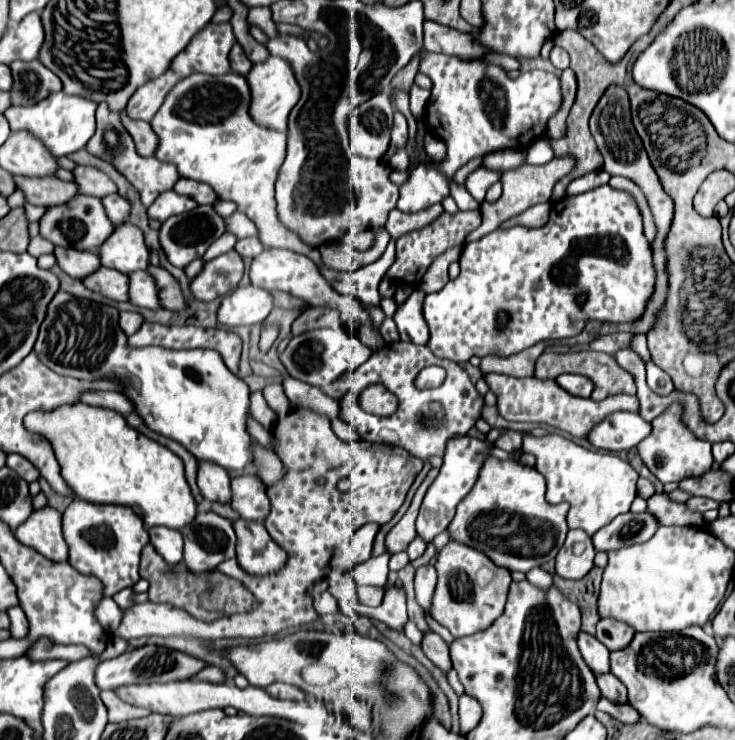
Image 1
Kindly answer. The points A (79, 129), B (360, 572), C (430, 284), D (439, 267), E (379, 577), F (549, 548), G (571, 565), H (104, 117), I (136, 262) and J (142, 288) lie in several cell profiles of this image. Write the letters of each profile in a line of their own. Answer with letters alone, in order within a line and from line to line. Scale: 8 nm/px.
A
B E
C D
F
G
H
I
J

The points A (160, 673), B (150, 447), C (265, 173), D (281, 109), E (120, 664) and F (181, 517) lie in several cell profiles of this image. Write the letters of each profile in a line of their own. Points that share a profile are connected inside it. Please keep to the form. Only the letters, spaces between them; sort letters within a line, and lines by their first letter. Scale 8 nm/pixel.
A E
B F
C
D

